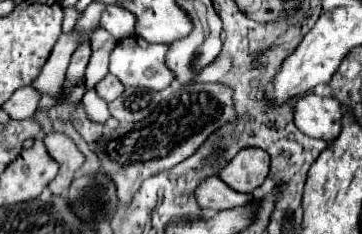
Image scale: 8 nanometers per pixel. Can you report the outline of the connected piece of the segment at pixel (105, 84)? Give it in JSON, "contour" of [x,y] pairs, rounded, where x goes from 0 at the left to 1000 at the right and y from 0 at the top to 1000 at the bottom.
{"contour":[[[290,321],[290,338],[279,338],[273,355],[268,355],[268,372],[262,372],[262,389],[268,389],[268,406],[285,423],[285,432],[296,432],[296,440],[307,440],[312,423],[323,423],[323,406],[334,406],[340,397],[340,355],[318,329],[318,321]]]}

